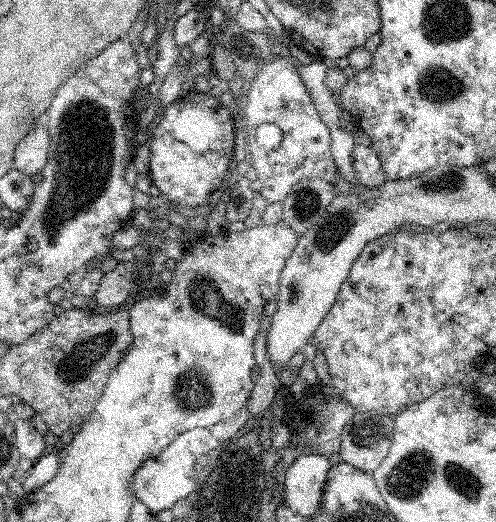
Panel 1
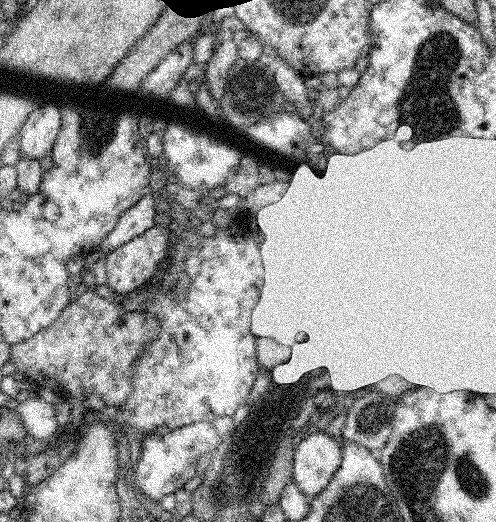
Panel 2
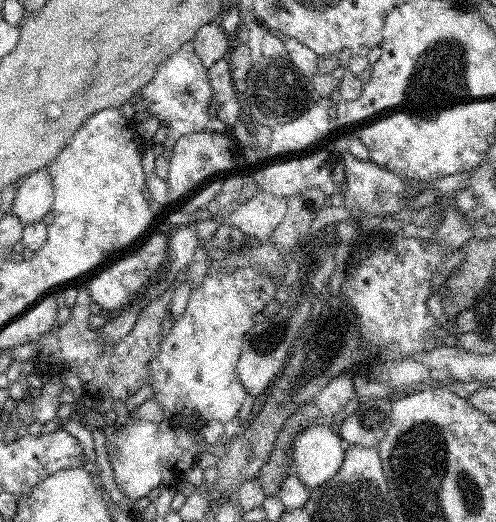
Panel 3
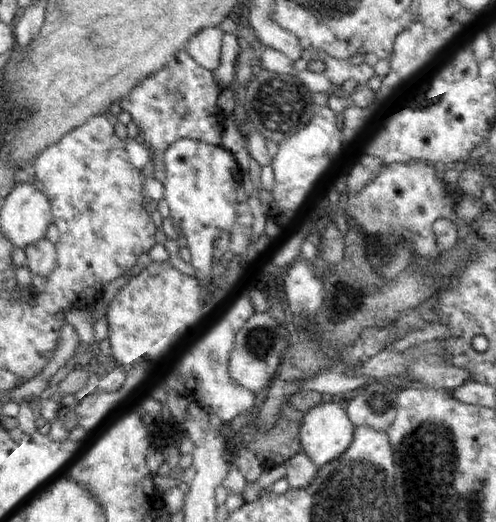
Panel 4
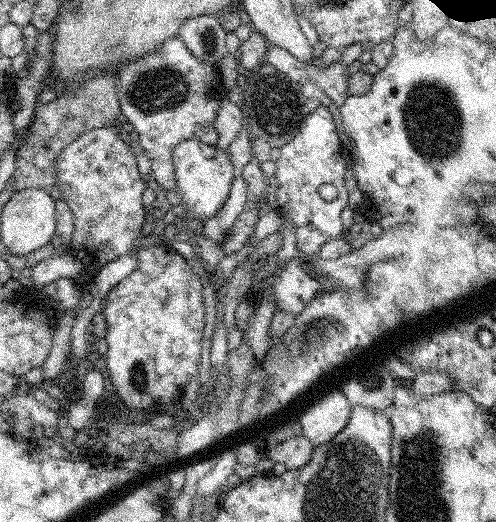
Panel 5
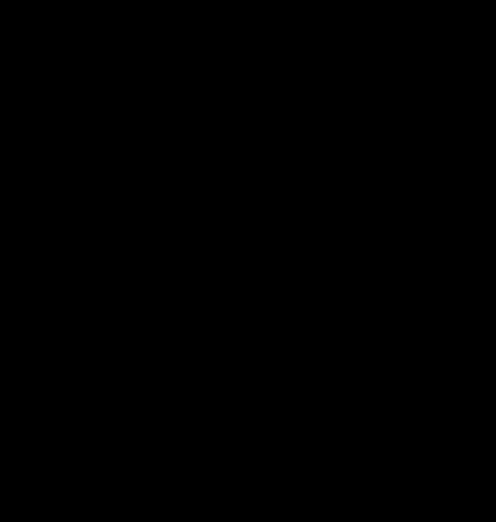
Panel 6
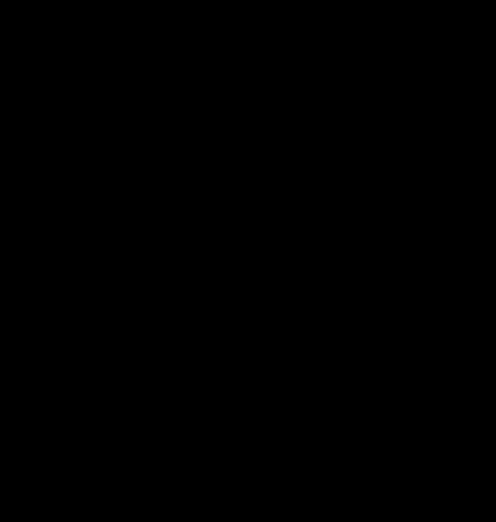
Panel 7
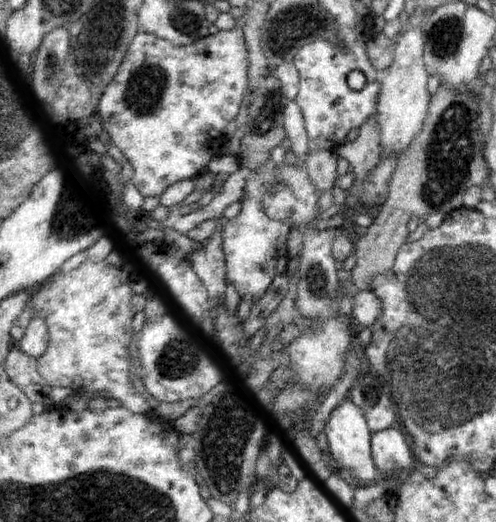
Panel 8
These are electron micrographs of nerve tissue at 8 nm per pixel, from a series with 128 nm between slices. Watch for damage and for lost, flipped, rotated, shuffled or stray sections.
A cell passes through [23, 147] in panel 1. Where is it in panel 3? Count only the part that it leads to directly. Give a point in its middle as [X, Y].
[34, 198]

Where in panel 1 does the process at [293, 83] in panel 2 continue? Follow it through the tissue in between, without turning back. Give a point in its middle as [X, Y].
[312, 282]

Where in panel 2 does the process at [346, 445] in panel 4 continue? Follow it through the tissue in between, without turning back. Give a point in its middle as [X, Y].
[318, 456]

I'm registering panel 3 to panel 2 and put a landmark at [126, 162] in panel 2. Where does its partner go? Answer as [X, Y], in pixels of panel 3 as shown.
[126, 211]

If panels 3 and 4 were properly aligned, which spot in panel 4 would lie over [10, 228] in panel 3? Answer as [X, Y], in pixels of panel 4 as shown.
[4, 231]

